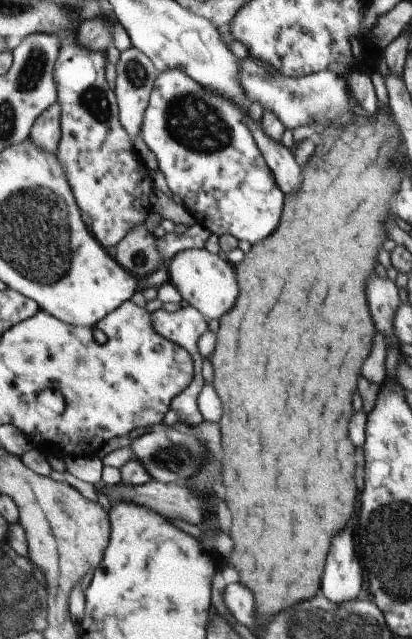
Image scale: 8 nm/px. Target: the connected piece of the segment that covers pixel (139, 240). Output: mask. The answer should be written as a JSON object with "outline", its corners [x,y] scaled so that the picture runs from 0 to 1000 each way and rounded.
{"outline":[[[369,330],[282,387],[284,408],[337,438],[362,433],[393,418],[391,396],[371,368],[371,358],[391,343],[383,333]]]}

